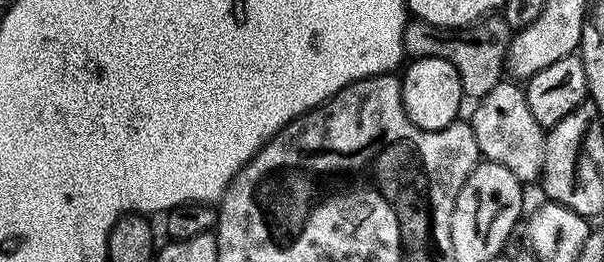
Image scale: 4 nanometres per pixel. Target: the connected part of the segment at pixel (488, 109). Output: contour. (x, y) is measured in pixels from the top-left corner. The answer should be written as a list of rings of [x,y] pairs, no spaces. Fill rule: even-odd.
[[[503,79],[496,87],[477,98],[475,105],[478,106],[474,114],[469,114],[468,120],[476,135],[479,154],[487,161],[508,167],[508,171],[512,171],[512,175],[516,175],[523,183],[537,182],[542,172],[544,130],[540,123],[536,123],[532,111],[528,111],[525,88],[513,80]]]

